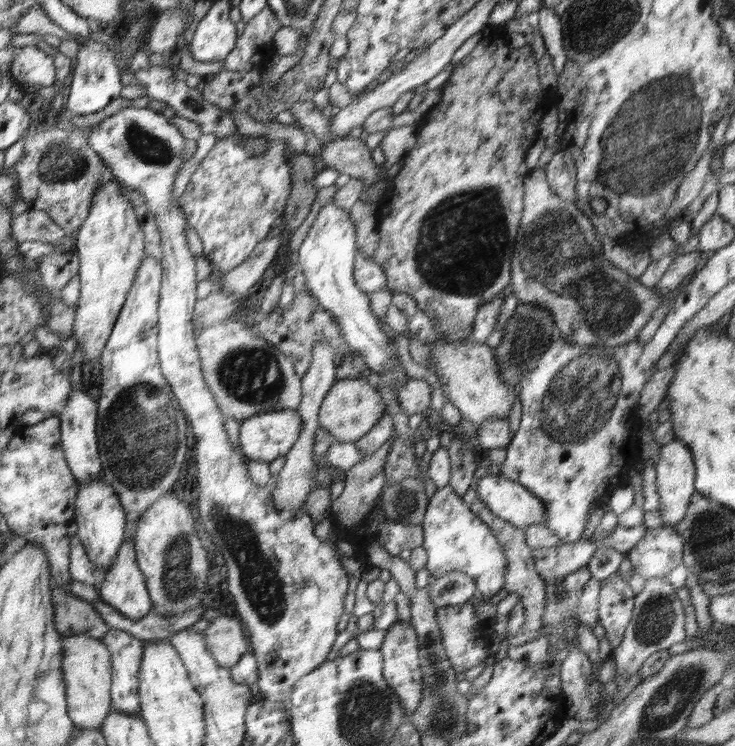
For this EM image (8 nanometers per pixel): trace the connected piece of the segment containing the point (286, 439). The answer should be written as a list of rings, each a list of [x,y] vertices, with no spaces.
[[[278,409],[246,418],[240,422],[239,441],[244,455],[251,461],[272,460],[285,456],[298,440],[302,419],[297,409]]]

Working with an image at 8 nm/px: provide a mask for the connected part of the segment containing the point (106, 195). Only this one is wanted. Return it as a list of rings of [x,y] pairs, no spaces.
[[[118,181],[106,182],[94,191],[93,206],[78,230],[73,247],[79,259],[80,292],[72,336],[84,352],[84,361],[100,360],[126,295],[134,283],[138,267],[145,258],[143,232],[132,202],[122,193]]]

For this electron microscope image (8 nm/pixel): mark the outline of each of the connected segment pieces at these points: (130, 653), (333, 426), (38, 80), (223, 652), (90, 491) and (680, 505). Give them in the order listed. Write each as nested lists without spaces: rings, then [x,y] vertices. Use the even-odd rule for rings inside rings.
[[[108,627],[101,641],[111,654],[111,706],[130,715],[141,715],[138,671],[142,661],[144,640],[122,629]]]
[[[349,377],[336,381],[326,393],[319,410],[319,426],[321,431],[328,431],[338,441],[358,441],[384,415],[386,406],[382,404],[379,392],[366,383],[364,377]]]
[[[38,46],[15,48],[10,72],[21,84],[32,84],[36,89],[52,86],[56,80],[56,68],[52,55],[44,54]]]
[[[220,615],[203,630],[208,651],[220,667],[231,669],[246,653],[251,652],[245,624],[237,616]]]
[[[100,478],[88,484],[77,484],[75,520],[77,521],[75,536],[78,536],[85,545],[90,560],[97,565],[97,568],[109,567],[124,540],[127,522],[127,513],[110,483]]]
[[[673,439],[662,446],[660,460],[655,464],[656,491],[659,494],[659,512],[661,527],[675,528],[686,515],[690,498],[697,492],[695,490],[695,465],[689,449],[682,440]]]

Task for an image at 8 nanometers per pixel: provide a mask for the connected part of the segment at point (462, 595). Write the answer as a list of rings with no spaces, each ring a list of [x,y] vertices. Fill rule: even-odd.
[[[458,570],[438,578],[429,588],[428,597],[436,608],[469,602],[476,592],[475,581]]]

